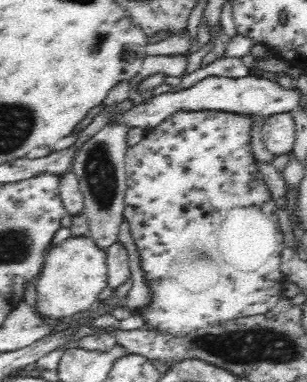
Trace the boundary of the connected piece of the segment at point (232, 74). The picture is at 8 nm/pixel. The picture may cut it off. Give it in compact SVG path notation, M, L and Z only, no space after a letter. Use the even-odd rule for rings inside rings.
M220 56L212 58L206 66L199 67L194 72L182 75L182 83L170 91L180 90L180 88L188 88L188 86L194 86L200 80L208 78L210 76L225 76L226 78L240 78L248 76L250 69L244 60L240 56Z

